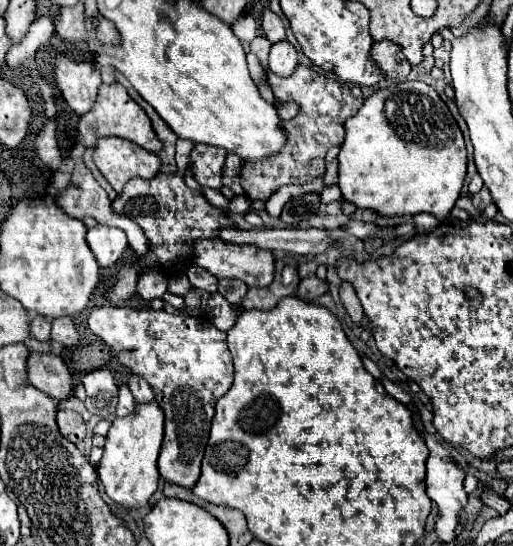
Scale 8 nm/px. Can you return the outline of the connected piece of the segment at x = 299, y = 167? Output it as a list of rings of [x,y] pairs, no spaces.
[[[299,65],[295,69],[295,75],[287,79],[269,73],[267,83],[273,89],[275,97],[279,97],[281,101],[295,101],[301,107],[301,113],[295,119],[283,123],[289,135],[289,143],[279,155],[273,155],[271,159],[259,163],[247,161],[241,167],[241,185],[245,189],[245,195],[249,199],[259,199],[259,201],[265,201],[271,193],[275,193],[283,185],[303,185],[323,175],[327,149],[343,143],[345,139],[343,121],[353,117],[365,101],[359,85],[329,79],[303,65]]]

